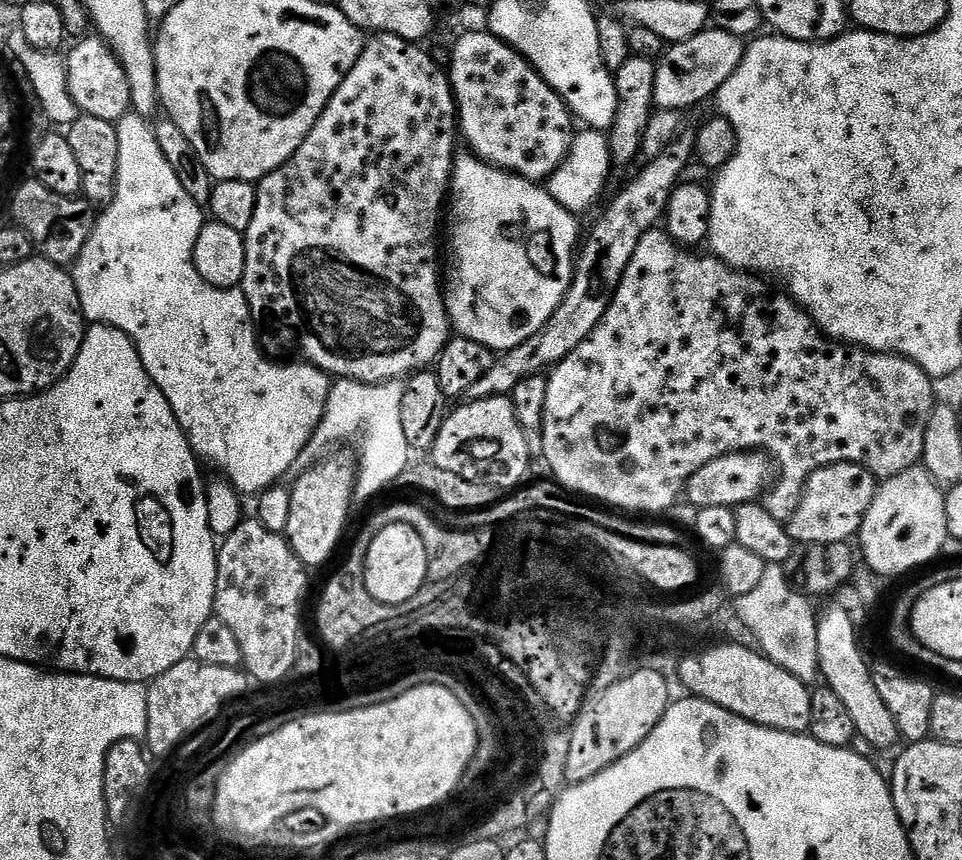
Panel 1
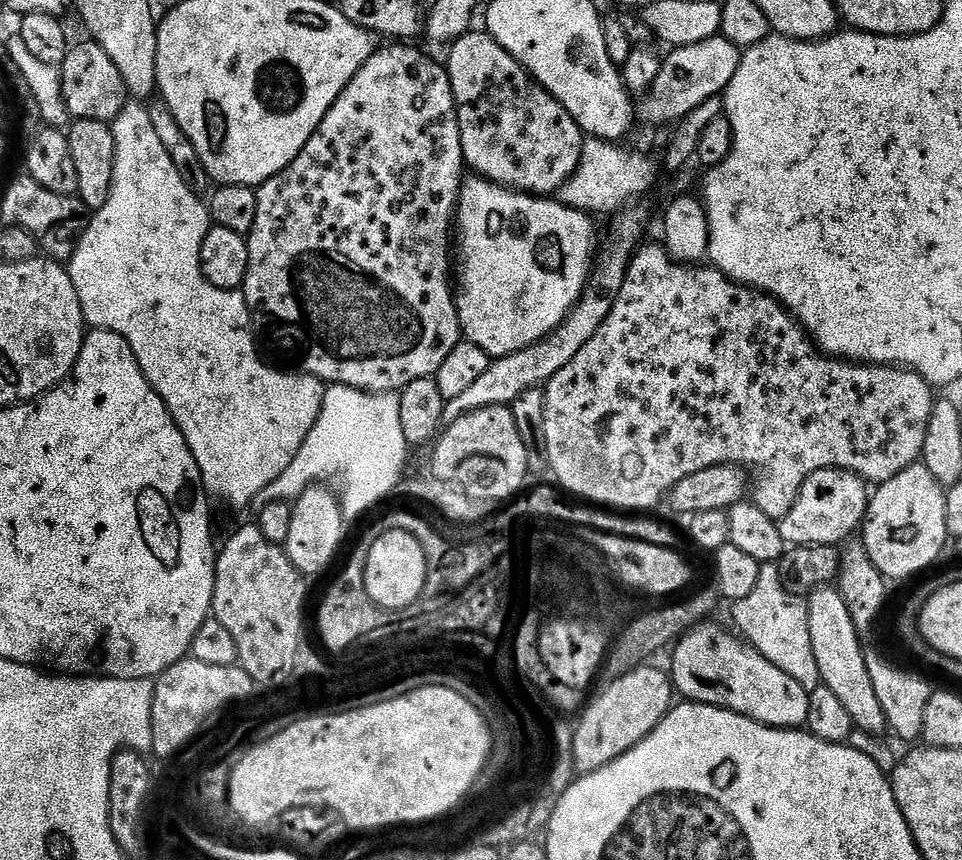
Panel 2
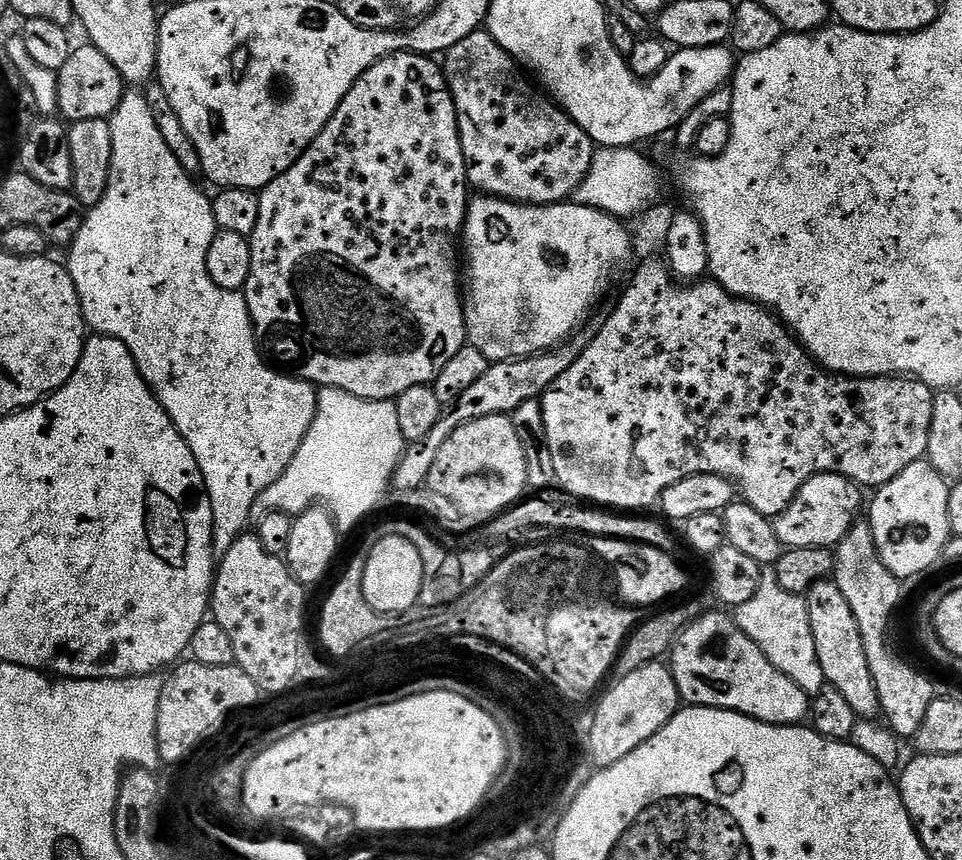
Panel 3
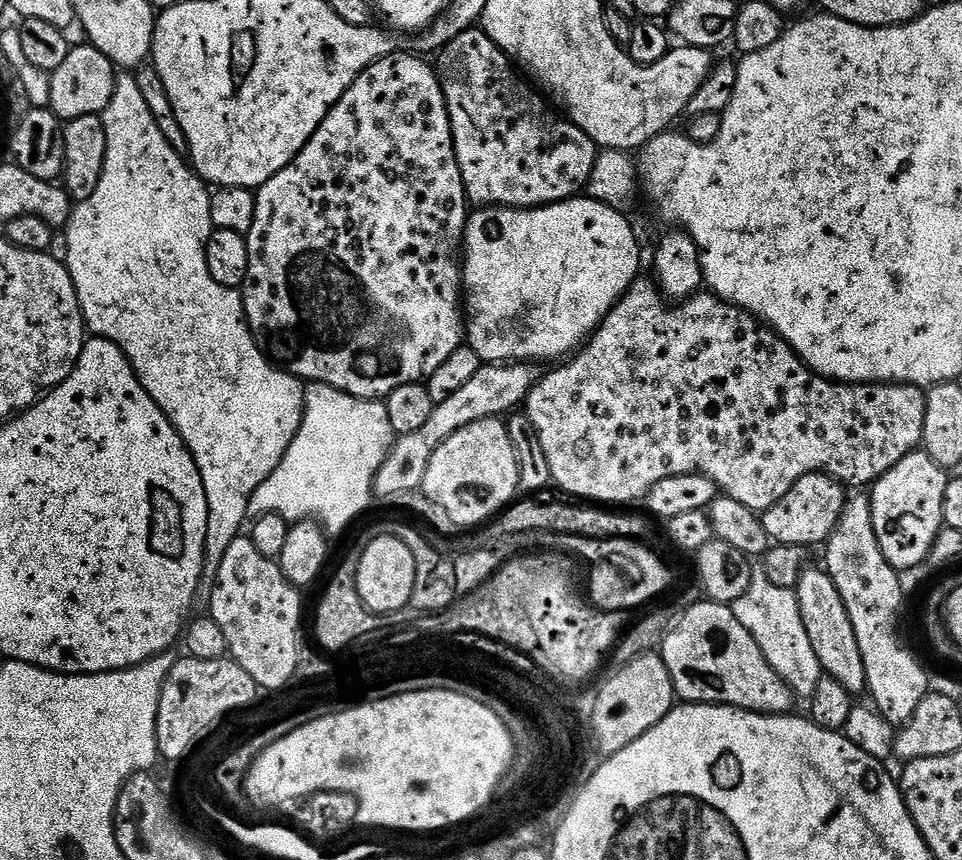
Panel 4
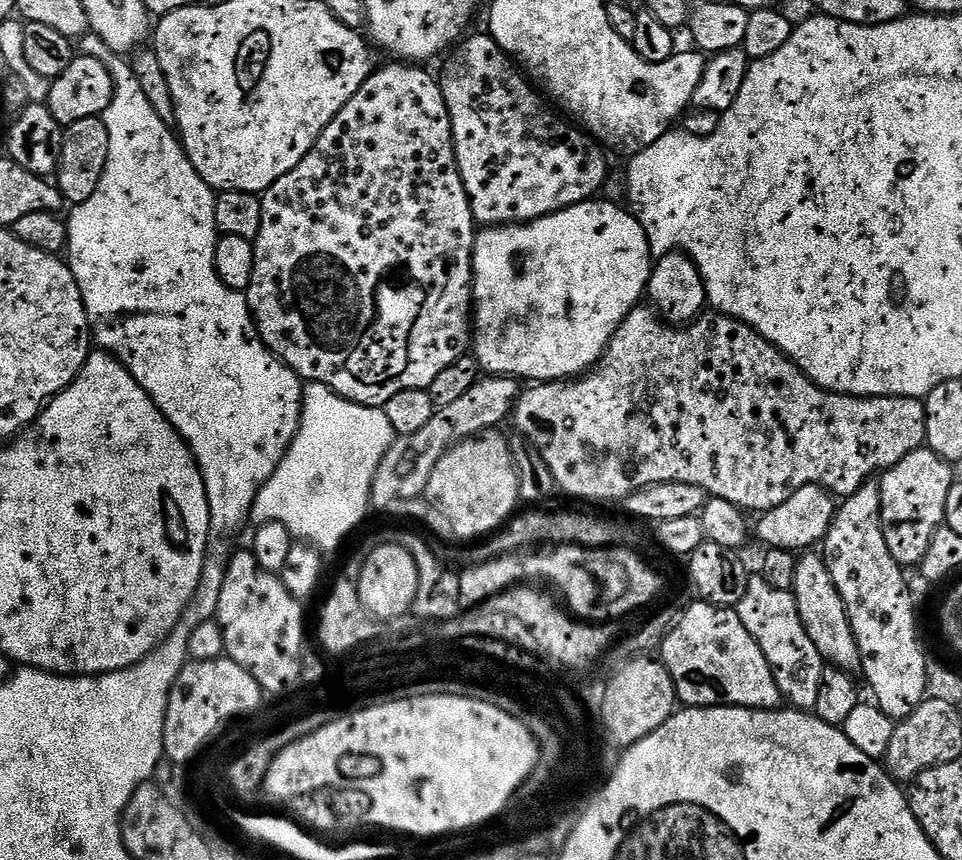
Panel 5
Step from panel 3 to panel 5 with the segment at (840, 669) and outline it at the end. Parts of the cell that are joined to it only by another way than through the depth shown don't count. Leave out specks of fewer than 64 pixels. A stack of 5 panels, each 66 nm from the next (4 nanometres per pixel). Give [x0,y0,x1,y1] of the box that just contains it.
[791,551,859,674]

